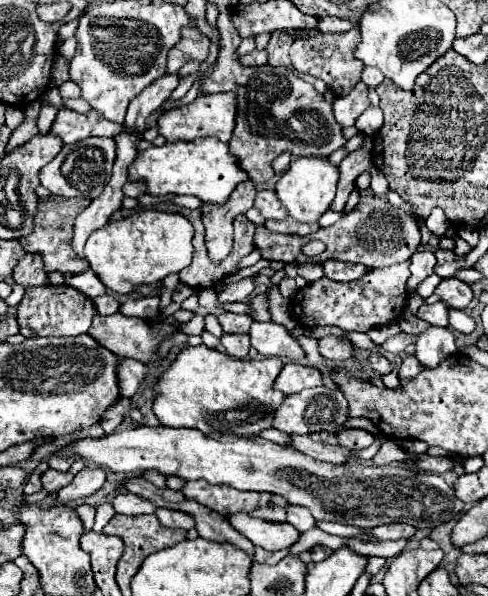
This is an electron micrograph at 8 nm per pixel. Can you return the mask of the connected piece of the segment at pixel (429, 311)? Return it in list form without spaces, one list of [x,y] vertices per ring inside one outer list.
[[[432,303],[432,305],[422,305],[416,313],[420,319],[424,319],[430,325],[438,327],[448,327],[448,307],[444,303]]]

